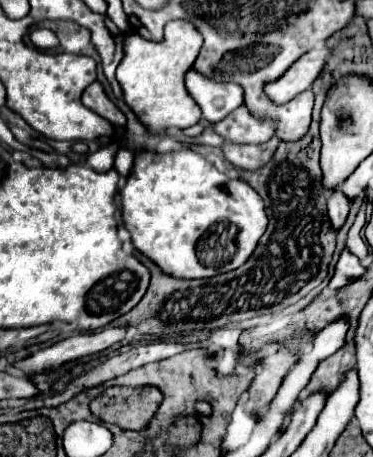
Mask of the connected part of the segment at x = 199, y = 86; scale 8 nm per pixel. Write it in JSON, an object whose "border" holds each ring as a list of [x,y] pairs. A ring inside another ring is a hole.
{"border":[[[195,68],[185,72],[185,86],[199,104],[203,118],[209,122],[219,122],[243,104],[243,88],[239,84],[211,80],[209,76],[195,72]]]}

